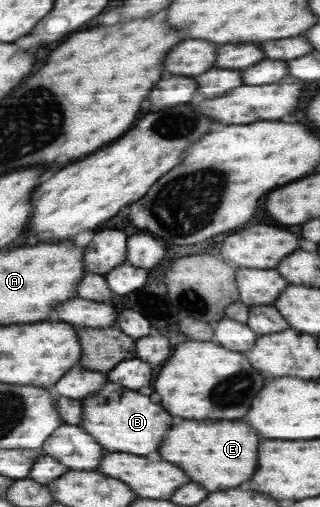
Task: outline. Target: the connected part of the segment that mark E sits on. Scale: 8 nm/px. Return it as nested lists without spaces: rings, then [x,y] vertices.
[[[184,419],[180,425],[172,427],[162,459],[170,463],[180,463],[192,481],[200,483],[208,491],[224,491],[248,481],[256,469],[256,451],[258,451],[258,433],[244,421],[194,421]]]

